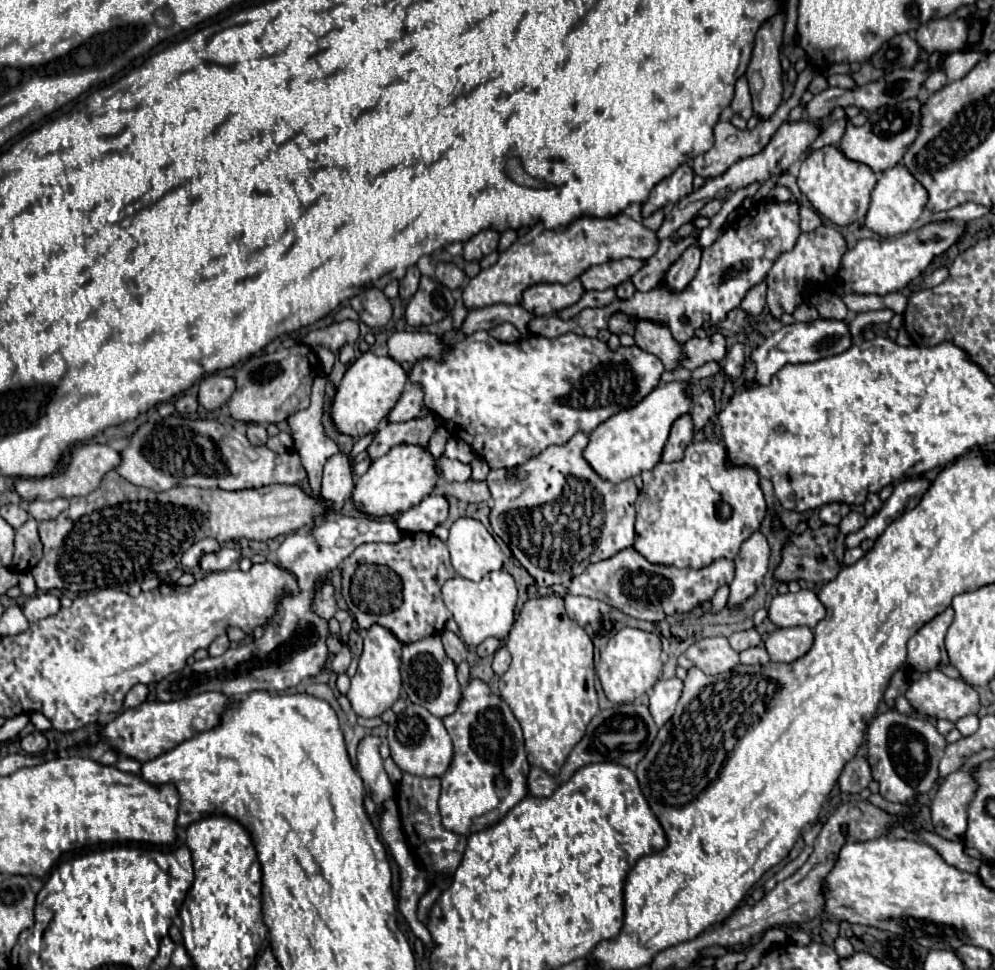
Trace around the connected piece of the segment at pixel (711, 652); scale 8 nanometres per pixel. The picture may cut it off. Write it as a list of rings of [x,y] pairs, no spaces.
[[[702,638],[686,650],[686,658],[694,662],[706,674],[722,674],[738,664],[738,652],[734,652],[726,638]]]

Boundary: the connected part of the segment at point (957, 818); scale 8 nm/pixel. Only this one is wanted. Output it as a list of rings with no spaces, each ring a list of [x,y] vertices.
[[[956,770],[942,780],[936,790],[932,810],[934,832],[946,840],[962,840],[966,832],[966,810],[974,800],[978,782],[974,780],[974,770]]]

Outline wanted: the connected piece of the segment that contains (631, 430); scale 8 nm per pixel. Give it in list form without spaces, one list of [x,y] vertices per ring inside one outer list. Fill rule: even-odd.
[[[684,382],[660,384],[634,408],[622,410],[602,422],[588,434],[588,446],[582,456],[594,468],[594,472],[608,482],[624,482],[638,476],[644,470],[654,468],[662,458],[662,448],[668,440],[672,422],[690,410],[690,398],[684,396]]]

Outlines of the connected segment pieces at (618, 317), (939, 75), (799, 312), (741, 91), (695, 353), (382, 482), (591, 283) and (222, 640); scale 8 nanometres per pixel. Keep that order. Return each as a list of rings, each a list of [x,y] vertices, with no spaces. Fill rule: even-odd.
[[[617,312],[609,320],[609,330],[614,334],[626,333],[633,336],[635,333],[634,320],[624,313]]]
[[[934,70],[932,74],[928,74],[928,78],[926,78],[926,82],[924,82],[924,92],[926,92],[926,94],[934,94],[936,90],[940,90],[940,88],[946,86],[946,84],[948,84],[946,74],[944,74],[942,70]]]
[[[800,304],[796,310],[794,310],[794,320],[796,322],[810,322],[810,320],[816,320],[818,318],[818,312],[814,306],[810,304]]]
[[[740,76],[736,80],[736,86],[734,86],[734,100],[732,100],[732,110],[738,112],[744,120],[748,120],[752,114],[754,114],[754,108],[752,108],[752,96],[750,96],[750,90],[748,90],[748,82],[744,76]]]
[[[720,332],[708,338],[690,338],[684,344],[684,360],[682,366],[688,370],[696,370],[698,366],[714,360],[720,362],[726,356],[726,340]]]
[[[420,444],[394,446],[390,452],[376,458],[364,476],[356,478],[356,486],[352,492],[354,504],[370,516],[396,516],[400,512],[406,512],[406,508],[412,508],[422,498],[432,494],[436,480],[440,478],[436,460],[438,458]]]
[[[622,258],[616,262],[606,262],[606,264],[588,268],[580,276],[580,280],[586,290],[606,290],[606,288],[618,286],[618,284],[630,280],[642,266],[644,266],[644,260]]]
[[[218,636],[218,638],[208,646],[208,654],[210,654],[210,656],[220,656],[222,652],[228,650],[228,646],[230,646],[228,636]]]

